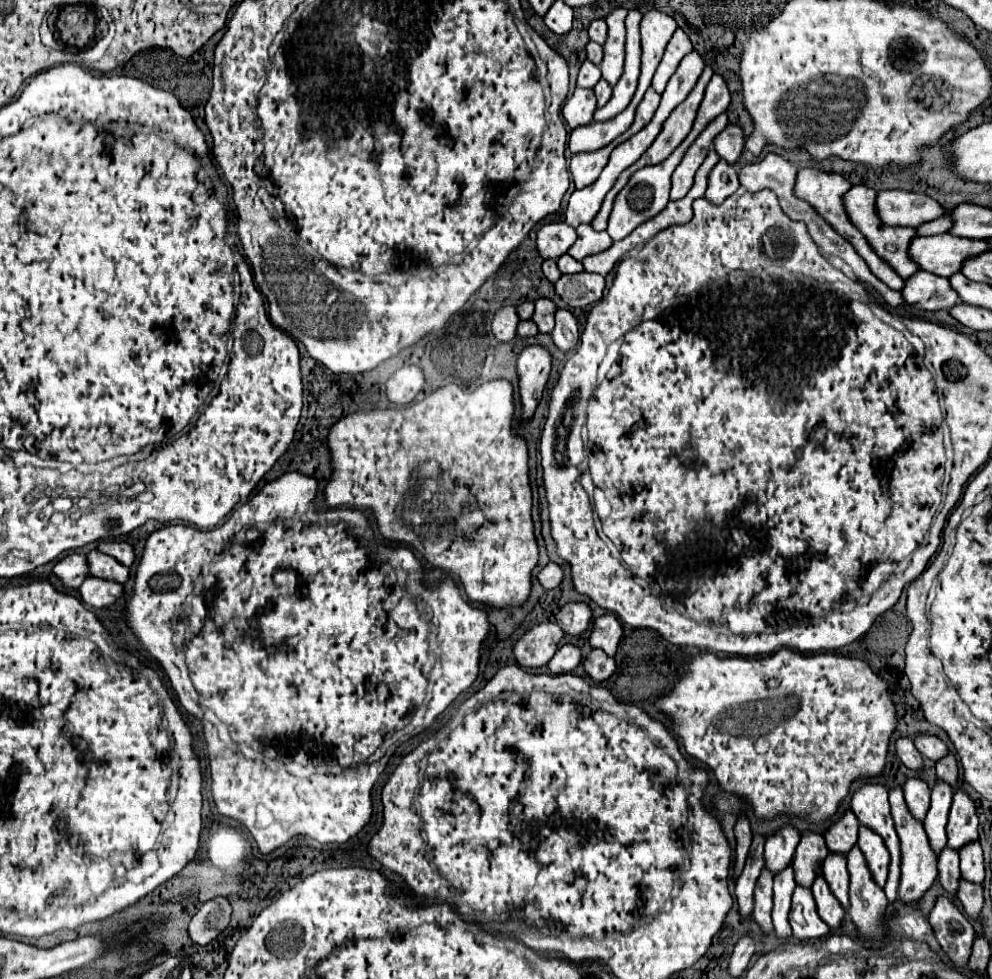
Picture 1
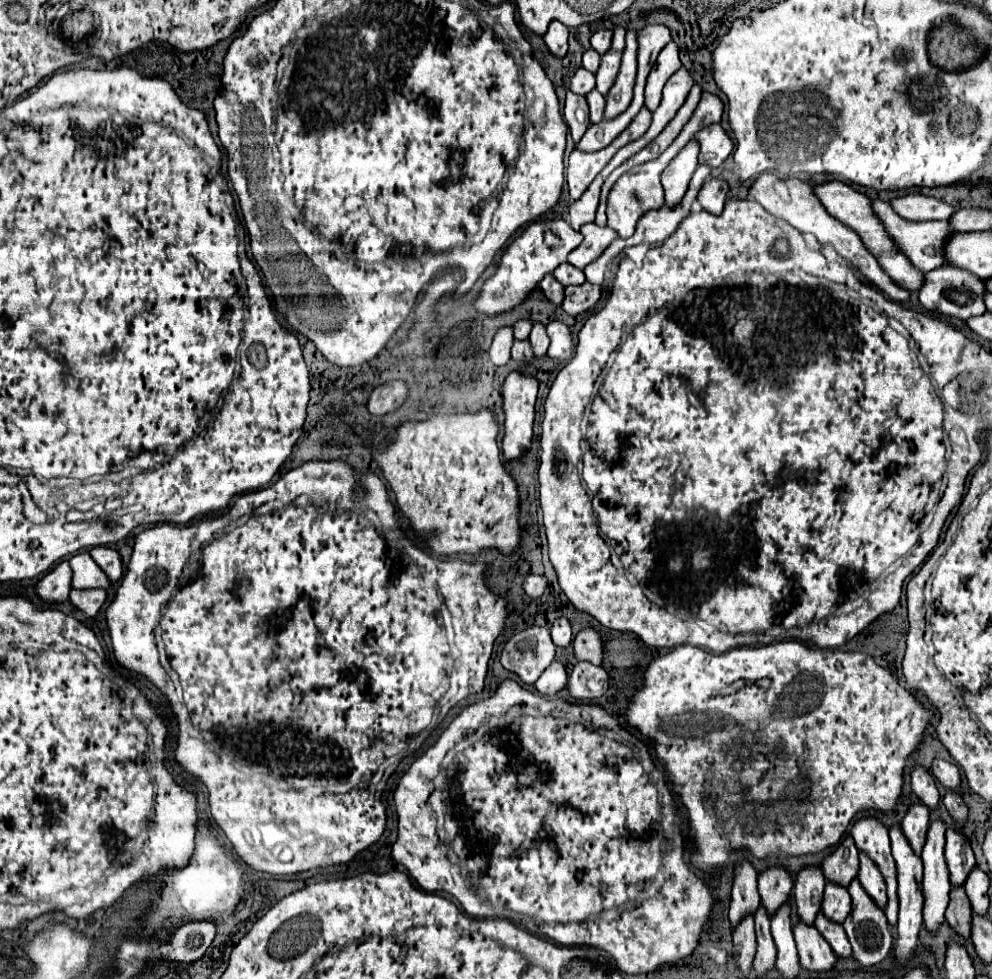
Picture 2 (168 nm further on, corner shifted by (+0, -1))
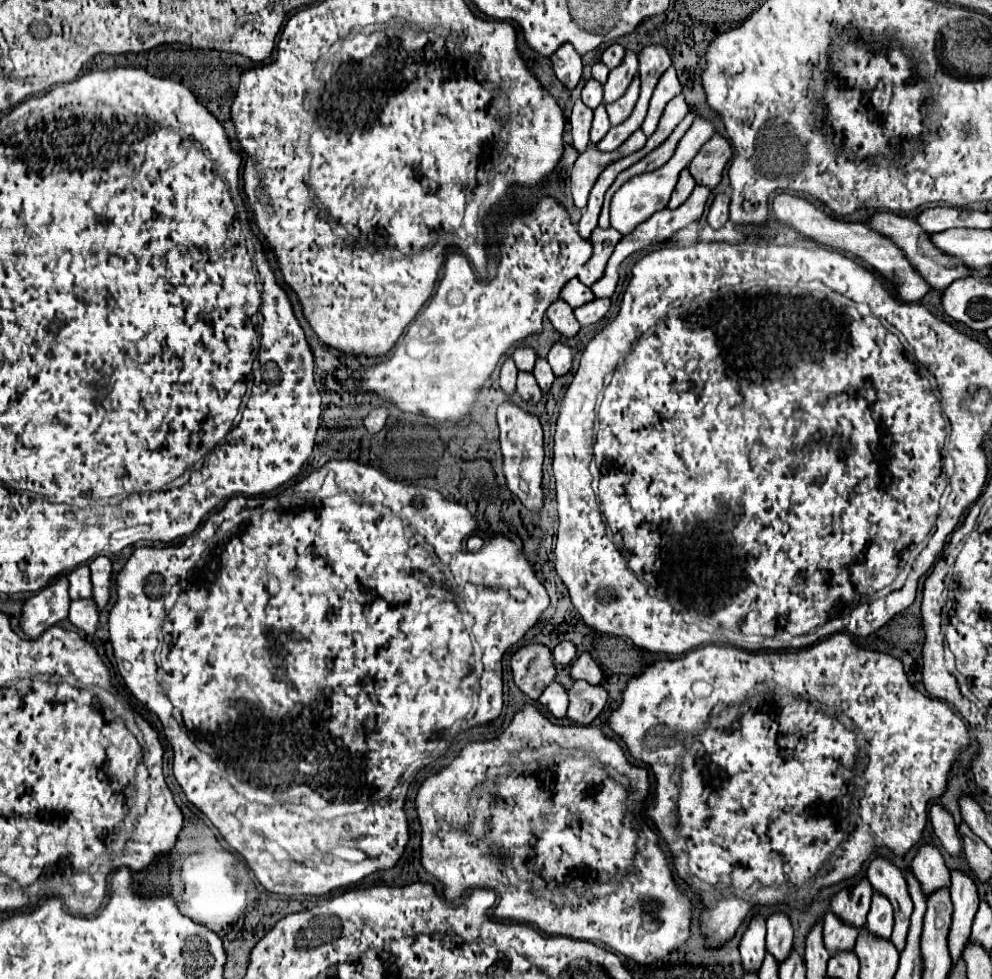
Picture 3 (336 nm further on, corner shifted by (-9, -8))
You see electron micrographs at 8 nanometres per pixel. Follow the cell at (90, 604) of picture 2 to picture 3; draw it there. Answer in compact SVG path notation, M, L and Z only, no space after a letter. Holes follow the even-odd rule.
M92 599L86 601L72 601L70 605L70 615L68 619L72 621L72 625L76 625L78 629L86 631L88 635L94 635L96 627L98 627L98 607Z

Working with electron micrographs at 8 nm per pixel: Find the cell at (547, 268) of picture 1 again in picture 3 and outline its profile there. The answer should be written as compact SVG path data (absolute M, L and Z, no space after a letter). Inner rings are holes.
M556 299L548 311L546 311L548 319L552 321L552 325L566 337L574 337L580 331L580 323L576 321L572 307L564 301L564 299Z

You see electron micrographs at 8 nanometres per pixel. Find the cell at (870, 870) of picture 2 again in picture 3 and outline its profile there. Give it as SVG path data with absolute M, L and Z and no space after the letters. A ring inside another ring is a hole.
M882 893L872 895L872 907L868 913L866 927L870 927L870 931L880 937L890 937L892 933L894 909L892 909L892 903Z

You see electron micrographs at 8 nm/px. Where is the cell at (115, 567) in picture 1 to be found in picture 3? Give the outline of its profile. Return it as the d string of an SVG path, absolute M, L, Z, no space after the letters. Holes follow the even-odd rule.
M80 565L68 573L70 581L70 599L90 599L92 597L92 581L88 565Z

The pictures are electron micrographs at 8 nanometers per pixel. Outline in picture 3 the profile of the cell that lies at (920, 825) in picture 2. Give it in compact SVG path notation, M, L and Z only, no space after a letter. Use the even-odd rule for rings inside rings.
M924 843L914 861L912 861L912 871L916 875L916 879L922 883L922 889L926 895L930 895L932 891L950 885L950 871L944 865L942 853L936 845L932 843Z

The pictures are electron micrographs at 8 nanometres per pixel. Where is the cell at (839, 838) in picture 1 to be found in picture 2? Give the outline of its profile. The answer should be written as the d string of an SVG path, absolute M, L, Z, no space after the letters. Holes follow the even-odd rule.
M847 836L833 854L829 854L823 862L823 876L827 882L845 886L851 884L851 880L857 876L859 872L859 852L855 848L855 842L851 840L851 836Z

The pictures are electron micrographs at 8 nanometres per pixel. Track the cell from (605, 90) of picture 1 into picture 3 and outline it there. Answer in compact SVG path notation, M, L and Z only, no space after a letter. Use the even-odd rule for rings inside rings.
M604 103L598 105L594 109L594 121L592 121L592 131L590 131L590 143L598 143L610 129L610 121L608 121L608 115L606 115L606 107Z

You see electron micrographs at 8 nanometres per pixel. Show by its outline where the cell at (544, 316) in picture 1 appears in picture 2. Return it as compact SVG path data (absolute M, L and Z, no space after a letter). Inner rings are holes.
M539 322L533 324L533 330L531 330L531 336L529 336L529 342L531 342L531 348L533 348L533 356L535 356L535 358L545 356L547 348L549 348L549 336L547 336L543 324L539 324Z

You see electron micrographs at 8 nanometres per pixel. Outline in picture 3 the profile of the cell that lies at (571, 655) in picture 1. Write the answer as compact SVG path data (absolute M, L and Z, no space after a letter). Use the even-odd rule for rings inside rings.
M558 681L550 683L550 685L544 689L544 693L542 693L542 697L540 697L538 701L540 701L542 707L548 709L556 719L566 717L566 711L568 711L568 693L566 693L566 689L564 689L562 683L558 683Z

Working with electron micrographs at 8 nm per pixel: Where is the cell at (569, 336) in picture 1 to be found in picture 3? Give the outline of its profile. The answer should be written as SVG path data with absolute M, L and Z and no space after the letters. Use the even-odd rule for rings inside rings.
M554 343L548 353L548 363L552 365L552 371L556 377L568 373L572 369L572 349L566 343Z

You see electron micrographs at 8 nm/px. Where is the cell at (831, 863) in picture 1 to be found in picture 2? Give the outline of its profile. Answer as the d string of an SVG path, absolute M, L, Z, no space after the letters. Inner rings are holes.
M827 882L821 912L823 912L823 916L827 916L827 920L843 924L843 920L847 918L847 912L851 912L851 896L849 896L847 888Z

